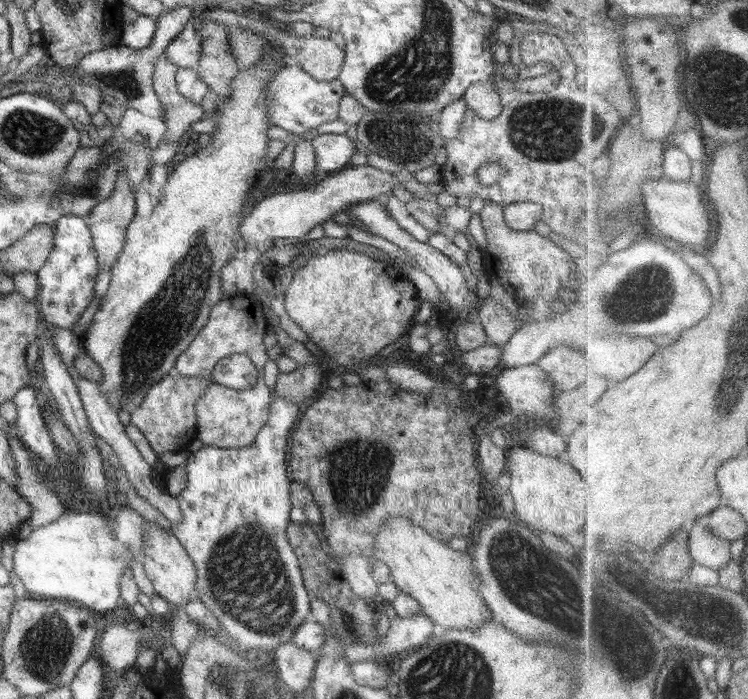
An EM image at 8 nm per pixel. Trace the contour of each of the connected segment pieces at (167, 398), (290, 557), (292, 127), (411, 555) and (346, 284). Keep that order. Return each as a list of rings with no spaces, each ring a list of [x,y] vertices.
[[[164,375],[147,390],[142,402],[132,408],[130,423],[139,428],[158,458],[163,452],[182,452],[197,439],[195,404],[208,385],[206,379]]]
[[[273,395],[271,407],[269,410],[269,419],[264,428],[256,436],[254,443],[244,448],[218,448],[214,446],[203,445],[197,452],[191,453],[188,460],[184,463],[187,472],[186,488],[175,496],[179,502],[180,510],[183,512],[182,520],[172,524],[170,532],[182,543],[188,556],[193,560],[196,569],[196,590],[199,599],[210,609],[210,612],[219,620],[221,626],[222,640],[234,648],[234,652],[240,653],[247,661],[257,655],[260,649],[274,650],[286,641],[290,641],[295,628],[298,628],[304,621],[310,619],[310,594],[303,585],[303,573],[300,571],[299,560],[292,550],[291,544],[286,536],[286,527],[291,523],[290,509],[293,507],[289,499],[289,484],[292,479],[287,474],[286,446],[288,446],[288,436],[290,430],[300,414],[300,404],[288,402],[283,396]]]
[[[283,61],[283,66],[273,72],[269,83],[264,88],[266,105],[275,128],[283,128],[283,132],[304,134],[312,128],[318,128],[324,122],[332,122],[339,118],[340,100],[346,96],[344,85],[338,80],[332,82],[318,81],[312,78],[300,65],[293,61]]]
[[[389,518],[375,533],[372,560],[380,561],[390,568],[390,579],[402,593],[411,596],[437,627],[436,632],[448,629],[476,630],[492,620],[491,610],[480,598],[473,580],[474,559],[464,552],[450,548],[447,543],[436,540],[429,532],[410,522],[407,518]]]
[[[336,249],[326,255],[313,256],[305,266],[300,267],[294,273],[292,282],[288,286],[288,291],[284,292],[284,308],[291,321],[296,323],[310,338],[310,345],[321,355],[326,354],[330,359],[341,367],[352,366],[357,363],[375,363],[375,357],[385,346],[390,346],[392,342],[396,342],[402,335],[409,333],[414,325],[415,313],[419,309],[419,292],[407,278],[398,266],[389,264],[387,260],[378,261],[374,257],[360,253],[354,249]]]

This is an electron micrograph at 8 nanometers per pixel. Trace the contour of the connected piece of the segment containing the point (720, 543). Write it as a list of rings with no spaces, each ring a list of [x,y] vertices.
[[[702,519],[691,528],[691,553],[697,564],[720,570],[732,560],[732,541],[718,536]]]

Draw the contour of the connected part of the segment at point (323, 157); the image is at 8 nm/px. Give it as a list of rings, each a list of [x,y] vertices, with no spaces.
[[[352,133],[316,135],[311,143],[315,146],[317,170],[327,173],[349,165],[350,158],[357,152]]]

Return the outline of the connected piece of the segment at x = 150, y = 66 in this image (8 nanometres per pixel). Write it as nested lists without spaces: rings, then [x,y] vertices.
[[[178,5],[172,10],[166,10],[156,19],[155,35],[150,44],[139,50],[123,43],[106,47],[84,55],[75,67],[60,67],[59,72],[53,69],[54,63],[45,62],[39,64],[40,74],[47,76],[48,83],[67,80],[68,82],[83,82],[102,90],[104,95],[110,95],[116,99],[120,109],[132,107],[142,114],[159,121],[165,119],[165,112],[162,108],[162,101],[153,89],[153,72],[155,63],[165,52],[166,47],[182,32],[184,25],[192,20],[193,6]]]

